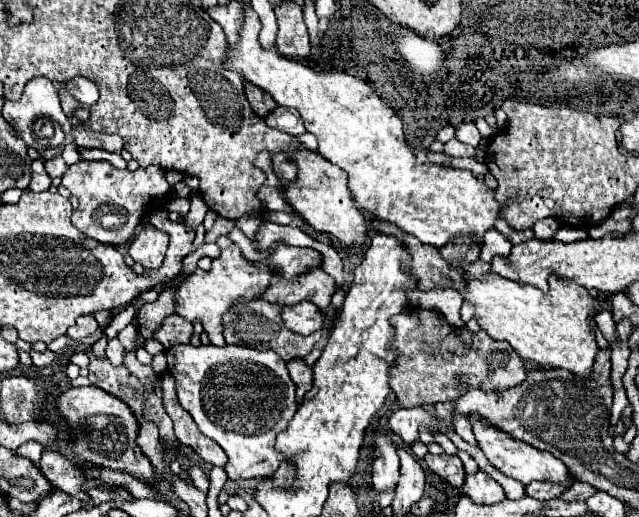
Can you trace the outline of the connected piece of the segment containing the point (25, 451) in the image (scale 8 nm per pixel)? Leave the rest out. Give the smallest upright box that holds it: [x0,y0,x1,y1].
[16,442,44,464]

